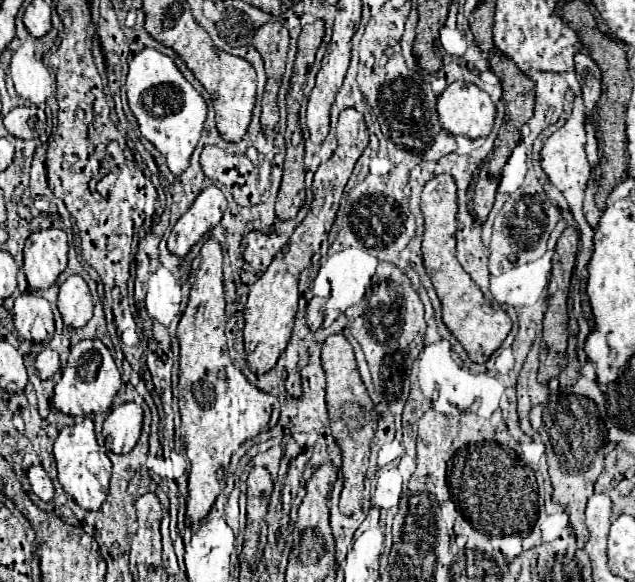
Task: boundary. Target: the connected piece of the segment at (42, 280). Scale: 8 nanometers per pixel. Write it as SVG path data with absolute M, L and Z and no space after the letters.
M59 228L37 230L25 240L25 276L33 290L45 290L55 284L67 266L67 234Z

